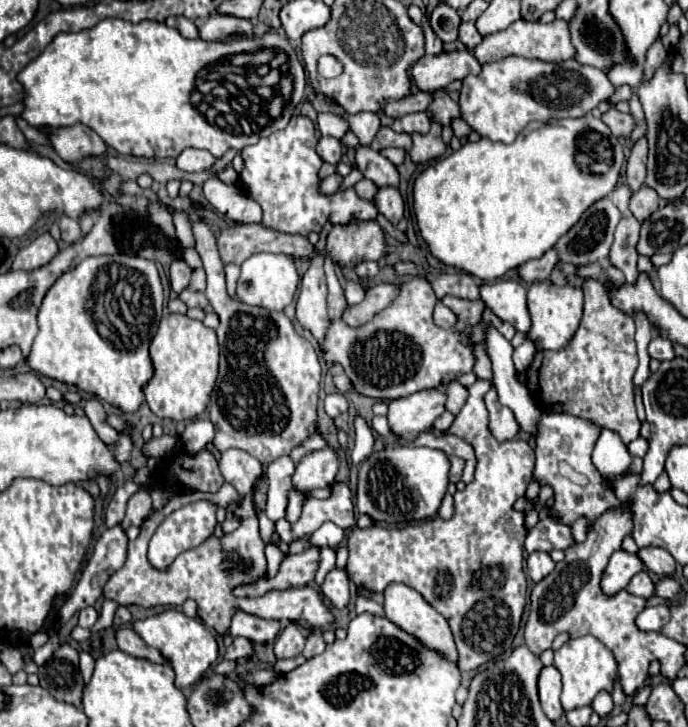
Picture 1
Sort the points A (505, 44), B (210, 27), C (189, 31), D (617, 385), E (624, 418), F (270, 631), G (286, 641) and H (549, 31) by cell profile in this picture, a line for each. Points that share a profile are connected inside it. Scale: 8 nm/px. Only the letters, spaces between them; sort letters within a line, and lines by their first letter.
A H
B
C
D E
F
G

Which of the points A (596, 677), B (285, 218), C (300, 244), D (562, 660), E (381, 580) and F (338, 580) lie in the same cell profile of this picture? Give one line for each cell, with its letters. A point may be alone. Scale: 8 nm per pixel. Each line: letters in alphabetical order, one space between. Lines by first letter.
A D
B
C
E
F

